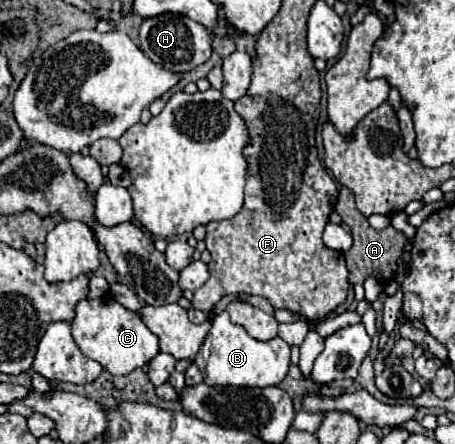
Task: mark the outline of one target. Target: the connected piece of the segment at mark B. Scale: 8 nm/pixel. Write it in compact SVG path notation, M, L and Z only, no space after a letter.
M220 312L208 332L212 338L210 358L202 368L204 382L208 386L246 386L246 388L266 388L276 386L284 380L290 368L290 346L282 338L272 338L260 342L252 338L240 324L230 322L228 312Z

